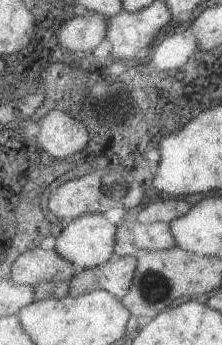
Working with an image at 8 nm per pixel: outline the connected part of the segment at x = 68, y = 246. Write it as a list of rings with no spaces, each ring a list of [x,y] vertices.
[[[104,213],[75,219],[56,237],[55,248],[83,269],[110,263],[116,254],[120,226],[113,224]]]

